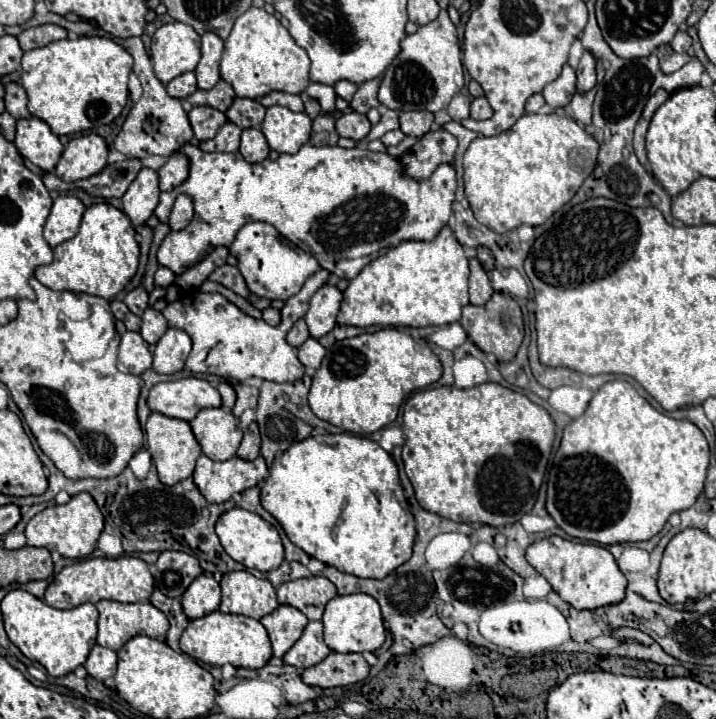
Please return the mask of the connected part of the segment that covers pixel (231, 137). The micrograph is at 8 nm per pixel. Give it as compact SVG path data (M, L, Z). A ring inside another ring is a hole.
M226 122L220 132L210 138L210 140L204 140L200 144L200 148L204 152L238 152L238 146L240 146L240 134L242 130L232 124L232 122Z

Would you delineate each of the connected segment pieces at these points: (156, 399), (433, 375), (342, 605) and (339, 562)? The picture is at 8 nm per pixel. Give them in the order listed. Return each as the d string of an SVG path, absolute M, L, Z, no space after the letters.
M190 376L156 384L150 390L148 406L152 412L190 422L202 408L220 408L222 398L208 380Z
M384 328L336 342L312 376L308 404L318 418L338 428L372 434L396 420L398 408L410 392L434 384L440 376L442 364L428 346L420 346L410 334L396 328Z
M348 594L336 596L326 604L324 610L324 642L334 652L374 652L386 640L386 628L382 622L378 602L368 594Z
M354 434L310 436L276 456L270 476L262 482L262 506L280 522L292 544L328 566L358 578L384 578L412 556L416 540L414 516L400 486L392 456L378 442Z

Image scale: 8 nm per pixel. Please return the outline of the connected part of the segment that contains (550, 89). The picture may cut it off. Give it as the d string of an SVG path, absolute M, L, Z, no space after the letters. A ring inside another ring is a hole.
M564 64L562 74L560 74L554 82L546 84L544 90L542 90L544 100L546 100L552 108L562 108L562 106L566 106L568 100L570 100L574 94L576 94L576 74L574 74L574 70L572 70L568 64Z

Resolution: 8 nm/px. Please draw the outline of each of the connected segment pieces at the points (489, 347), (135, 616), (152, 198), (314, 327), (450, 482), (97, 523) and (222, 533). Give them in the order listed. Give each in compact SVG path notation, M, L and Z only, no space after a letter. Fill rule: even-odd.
M494 294L488 304L484 306L464 306L462 310L462 320L460 320L462 328L466 330L468 338L486 354L492 354L498 362L510 362L524 338L524 320L522 320L522 312L520 306L516 304L516 300L512 296L504 296L504 294Z
M100 600L96 608L100 612L96 638L100 646L120 650L138 634L160 638L168 632L168 618L150 602L122 604L114 600Z
M142 168L122 196L124 212L134 226L144 224L152 216L154 208L158 206L158 196L158 172L152 168Z
M324 284L312 296L310 308L304 316L312 338L318 340L336 326L336 314L340 310L340 302L342 302L342 292L332 284Z
M484 382L468 390L440 386L416 392L406 400L403 411L402 432L406 434L406 442L402 446L402 460L422 508L456 522L480 522L494 528L514 524L532 510L556 430L550 414L542 406L530 402L520 392L494 382Z
M80 492L72 496L68 504L52 506L36 514L26 526L26 538L28 546L48 548L50 552L58 550L64 558L86 558L88 554L94 552L102 528L104 528L104 516L96 508L96 502L92 500L92 496L88 496L88 492Z
M232 508L232 510L224 512L224 516L220 516L220 520L216 524L216 534L218 534L224 550L236 562L244 564L246 568L270 572L270 570L276 570L284 562L284 548L282 548L282 540L280 540L276 526L272 526L264 518L256 516L254 512L248 512L244 508Z

